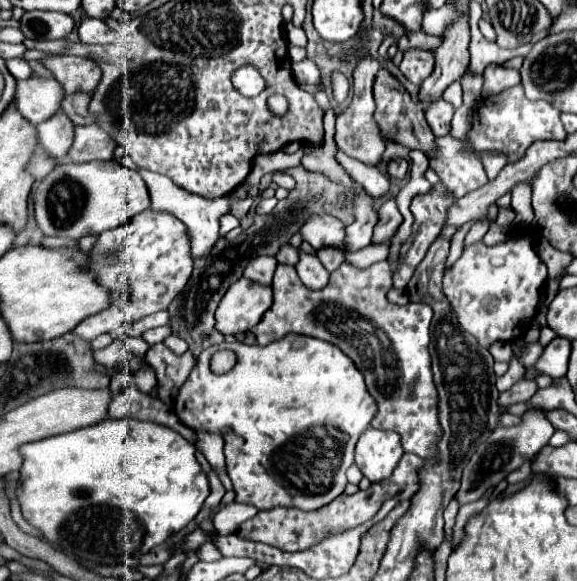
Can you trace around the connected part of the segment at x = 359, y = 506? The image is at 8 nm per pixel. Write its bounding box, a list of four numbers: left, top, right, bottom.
[238,454,422,552]

